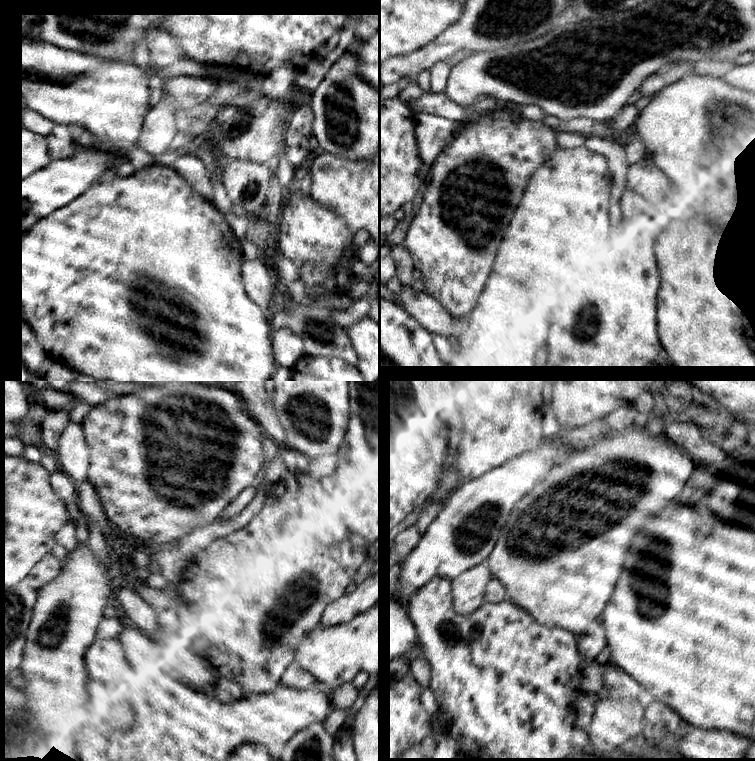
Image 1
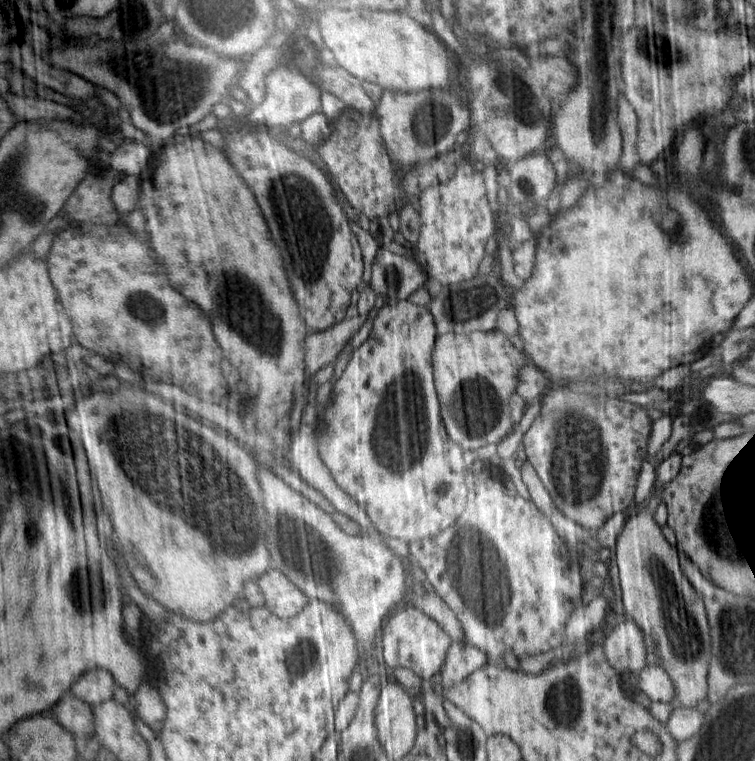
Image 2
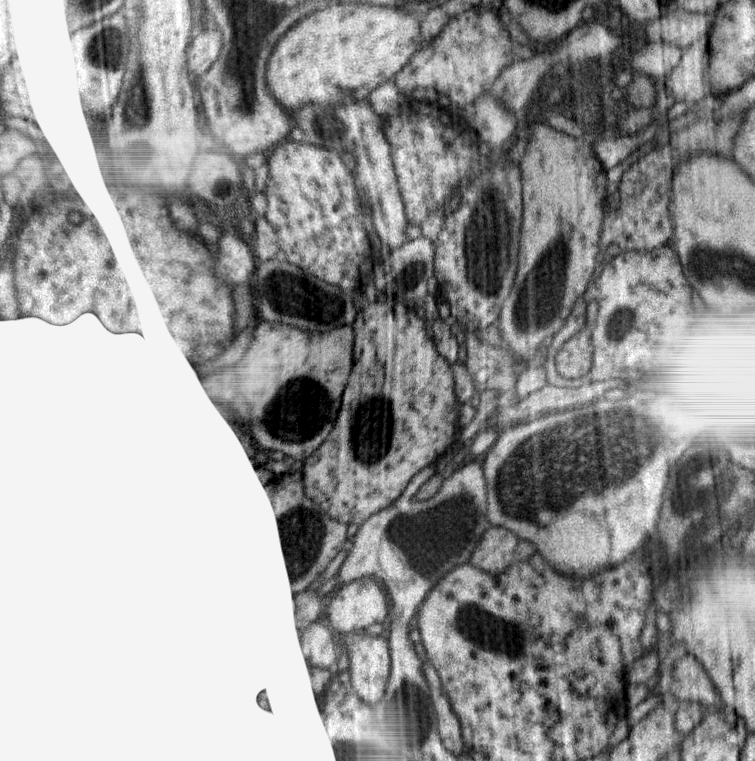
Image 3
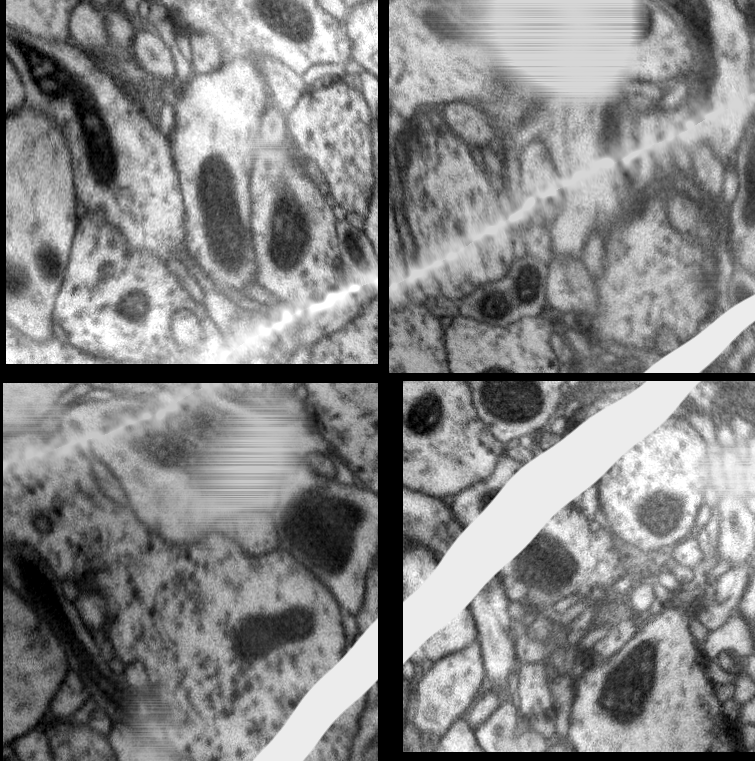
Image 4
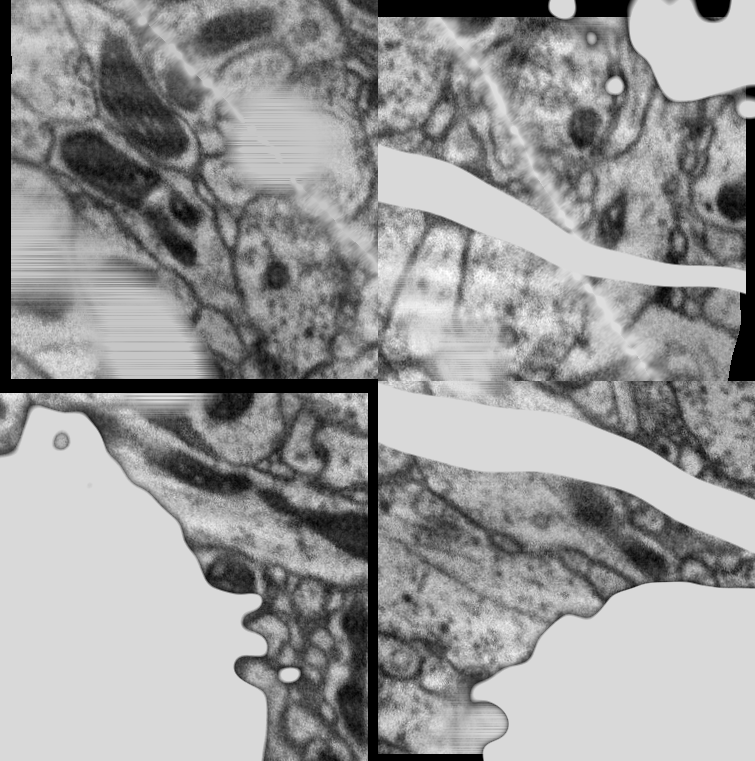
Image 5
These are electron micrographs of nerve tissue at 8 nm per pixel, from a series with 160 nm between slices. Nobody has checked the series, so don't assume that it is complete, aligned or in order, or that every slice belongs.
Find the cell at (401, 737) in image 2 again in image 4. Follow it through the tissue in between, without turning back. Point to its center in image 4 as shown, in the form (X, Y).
(454, 684)

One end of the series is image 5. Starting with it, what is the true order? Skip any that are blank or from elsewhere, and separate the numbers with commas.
5, 4, 3, 2, 1

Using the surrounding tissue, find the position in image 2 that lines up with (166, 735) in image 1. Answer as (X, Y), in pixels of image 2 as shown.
(577, 742)

